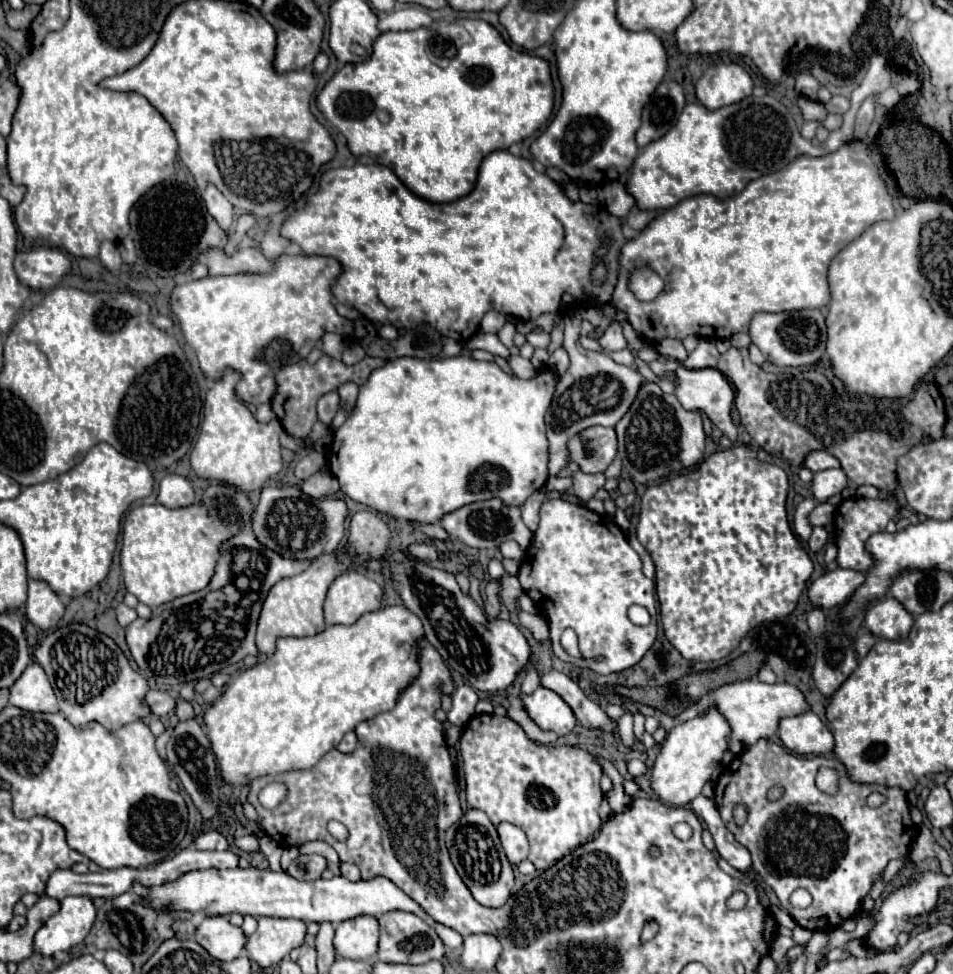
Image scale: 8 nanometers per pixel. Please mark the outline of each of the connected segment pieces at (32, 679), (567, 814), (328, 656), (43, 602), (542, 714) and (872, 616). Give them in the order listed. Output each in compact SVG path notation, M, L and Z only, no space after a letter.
M31 662L23 676L13 684L9 704L29 710L29 712L57 712L57 698L53 694L53 688L47 680L45 670L37 664Z
M481 714L471 718L461 734L462 768L465 773L466 801L469 808L483 810L493 824L511 822L519 826L529 840L529 860L537 870L547 870L551 864L557 864L563 856L571 854L575 848L589 842L601 828L599 806L603 800L603 792L599 788L599 780L603 776L603 768L597 758L571 744L561 746L545 746L535 744L523 732L523 728L513 722L509 716L497 714Z
M385 606L363 614L351 626L327 626L311 638L279 638L275 654L233 678L223 696L205 712L207 736L223 778L229 784L241 786L263 774L315 766L325 752L339 744L345 732L355 730L359 722L379 712L395 708L399 692L419 672L419 648L415 644L423 636L423 624L411 610L405 606Z
M29 580L27 620L41 630L55 628L65 612L63 600L51 590L45 580Z
M539 686L531 696L523 696L529 716L543 730L553 730L557 736L567 736L575 726L577 718L569 704L555 692Z
M885 596L871 604L865 616L865 624L879 638L899 640L911 630L913 616L907 612L907 608L903 608L903 604L899 604L899 600Z

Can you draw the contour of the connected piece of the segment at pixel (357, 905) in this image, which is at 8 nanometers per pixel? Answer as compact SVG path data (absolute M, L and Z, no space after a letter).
M211 868L211 870L199 870L199 872L185 872L173 882L149 886L149 894L141 898L141 904L153 910L205 912L207 916L217 916L217 914L223 916L223 914L237 912L241 916L249 914L255 918L259 916L299 918L299 920L317 922L317 924L323 924L323 922L339 924L343 920L349 920L361 914L379 918L387 912L403 910L403 912L415 912L415 916L419 916L421 920L427 920L427 924L431 924L435 932L439 932L439 938L443 940L447 948L457 950L463 944L461 934L457 934L453 928L447 928L431 920L431 916L427 916L427 912L423 912L423 908L419 908L415 900L411 900L391 880L381 878L381 876L373 880L359 880L359 882L351 882L343 876L335 876L331 880L319 878L313 882L303 882L303 880L295 880L287 872L257 870L257 868L223 868L223 870Z

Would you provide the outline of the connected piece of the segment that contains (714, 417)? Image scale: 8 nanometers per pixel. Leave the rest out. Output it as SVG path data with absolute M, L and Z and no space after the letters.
M685 366L677 368L679 376L679 388L675 390L675 396L683 404L685 410L701 410L709 416L709 420L731 440L737 440L737 428L731 422L731 406L733 406L733 388L727 382L727 378L717 368L703 368L703 370L689 370Z

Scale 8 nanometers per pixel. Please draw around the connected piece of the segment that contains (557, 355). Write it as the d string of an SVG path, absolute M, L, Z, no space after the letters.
M557 348L557 350L553 352L553 368L555 368L555 372L557 372L557 374L563 374L563 372L567 370L567 364L569 364L567 352L565 352L563 348Z

